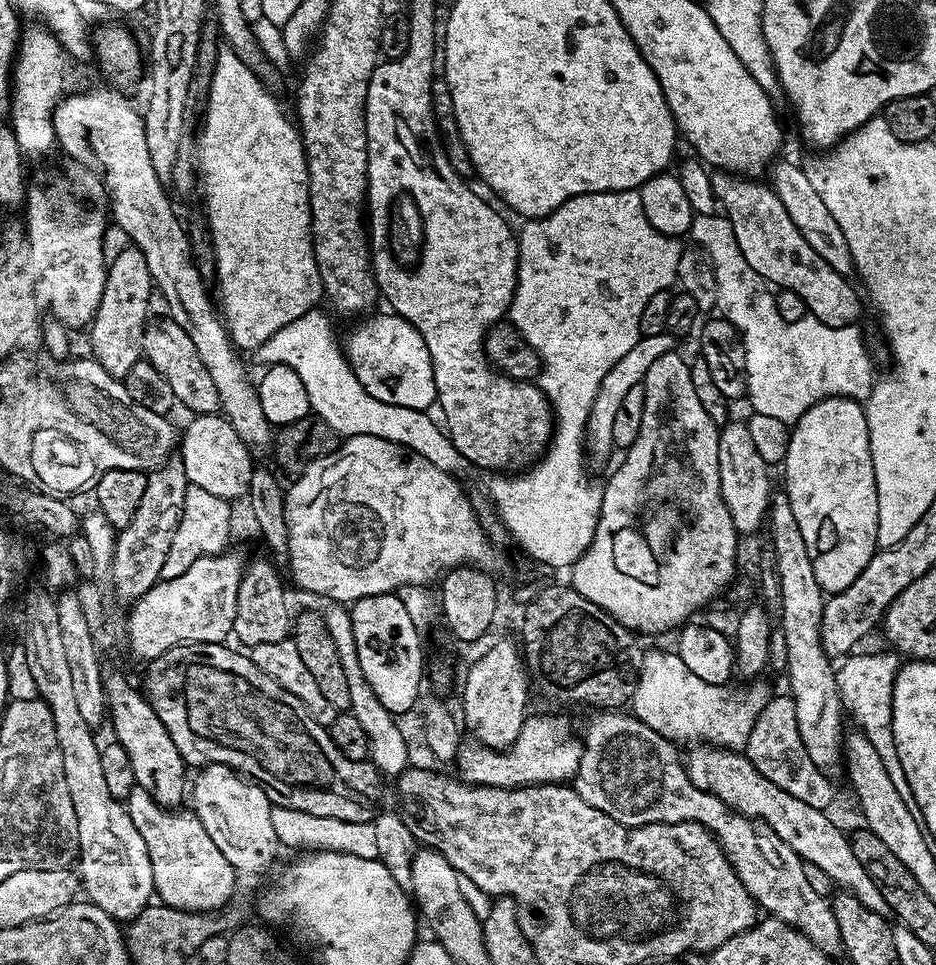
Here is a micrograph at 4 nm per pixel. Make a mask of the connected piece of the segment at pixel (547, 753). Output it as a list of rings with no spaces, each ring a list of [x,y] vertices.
[[[529,715],[524,721],[518,738],[511,746],[503,750],[488,748],[485,744],[464,742],[460,745],[460,753],[457,754],[454,767],[457,768],[459,779],[466,784],[481,784],[491,788],[525,788],[527,784],[563,784],[571,781],[576,775],[582,750],[584,749],[581,737],[576,736],[568,729],[564,720],[551,720],[548,716]]]

